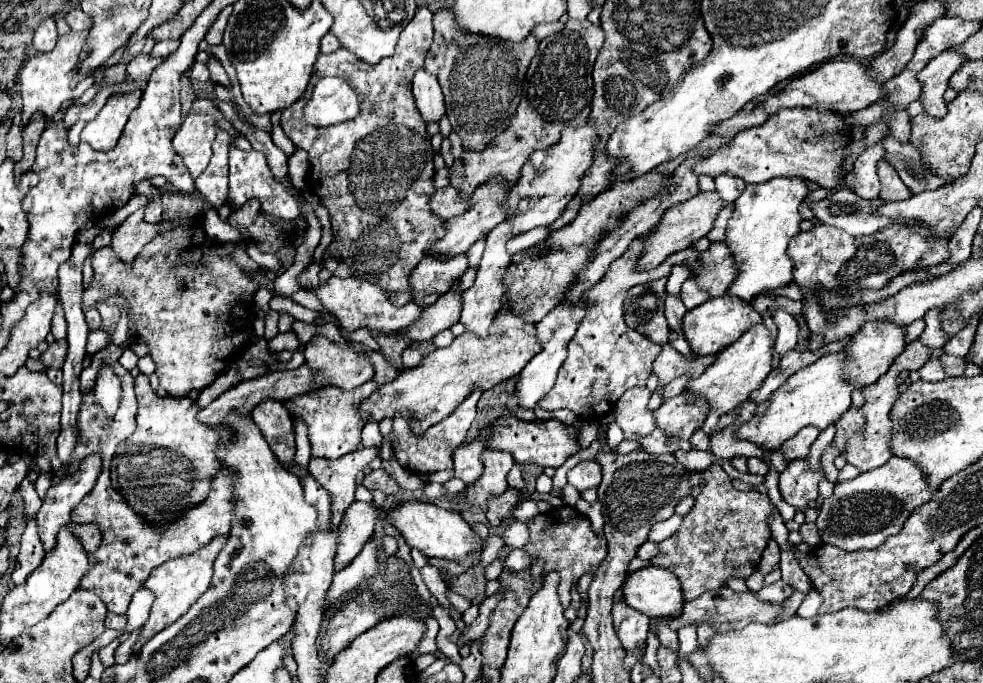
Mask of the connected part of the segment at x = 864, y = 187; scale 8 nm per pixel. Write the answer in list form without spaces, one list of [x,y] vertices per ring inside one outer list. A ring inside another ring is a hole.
[[[874,146],[864,150],[862,156],[856,158],[854,162],[854,176],[856,176],[856,184],[854,184],[854,192],[860,197],[868,200],[879,198],[880,180],[876,176],[876,162],[884,156],[884,148]]]

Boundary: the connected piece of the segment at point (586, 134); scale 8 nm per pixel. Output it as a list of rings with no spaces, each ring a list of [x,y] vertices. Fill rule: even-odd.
[[[588,122],[586,126],[580,128],[566,128],[558,144],[532,154],[532,158],[522,168],[520,182],[512,188],[508,200],[504,202],[504,210],[508,212],[508,220],[512,222],[512,232],[516,232],[516,236],[538,226],[550,226],[562,216],[568,202],[576,196],[584,172],[592,164],[596,140],[598,140],[596,128],[592,122]],[[522,200],[528,200],[530,206],[526,212],[520,214],[516,212],[516,208]]]

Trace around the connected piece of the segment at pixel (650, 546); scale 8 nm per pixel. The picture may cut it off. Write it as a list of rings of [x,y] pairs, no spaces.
[[[644,542],[644,544],[638,548],[638,552],[636,552],[636,556],[638,556],[640,560],[652,560],[656,554],[658,554],[658,546],[656,546],[654,542]]]

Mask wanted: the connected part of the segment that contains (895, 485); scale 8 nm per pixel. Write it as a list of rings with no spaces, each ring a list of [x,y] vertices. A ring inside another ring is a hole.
[[[892,456],[884,466],[836,484],[834,494],[822,502],[816,528],[822,544],[832,544],[842,550],[872,550],[886,542],[886,538],[898,534],[906,518],[934,494],[936,490],[928,486],[922,470],[912,460]]]

